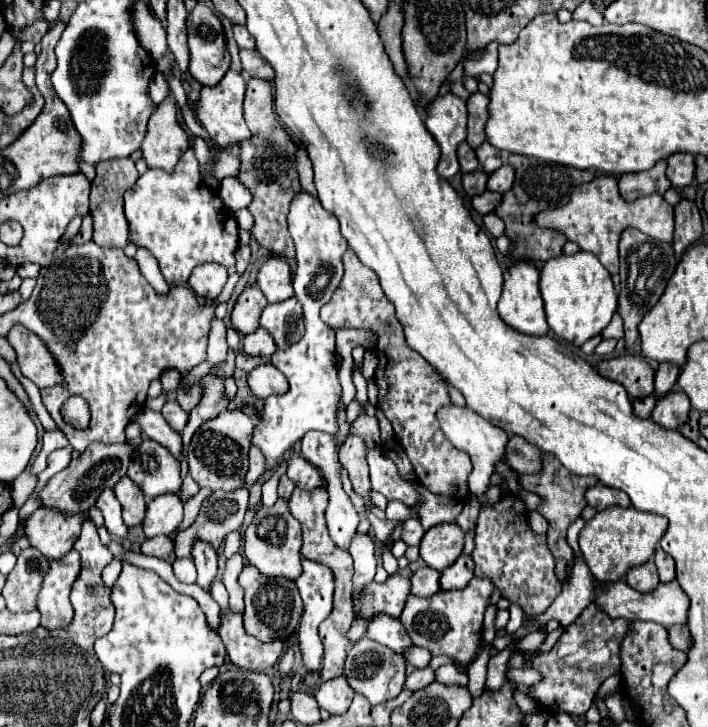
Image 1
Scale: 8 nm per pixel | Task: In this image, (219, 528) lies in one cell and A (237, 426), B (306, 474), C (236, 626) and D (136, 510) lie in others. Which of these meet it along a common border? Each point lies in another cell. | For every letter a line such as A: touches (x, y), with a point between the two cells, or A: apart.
A: touches (227, 491)
B: apart
C: apart
D: apart

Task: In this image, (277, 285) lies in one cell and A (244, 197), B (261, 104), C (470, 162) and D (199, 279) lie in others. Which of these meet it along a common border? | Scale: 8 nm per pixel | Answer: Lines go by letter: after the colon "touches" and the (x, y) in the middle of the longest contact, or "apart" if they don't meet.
A: apart
B: touches (282, 257)
C: apart
D: apart

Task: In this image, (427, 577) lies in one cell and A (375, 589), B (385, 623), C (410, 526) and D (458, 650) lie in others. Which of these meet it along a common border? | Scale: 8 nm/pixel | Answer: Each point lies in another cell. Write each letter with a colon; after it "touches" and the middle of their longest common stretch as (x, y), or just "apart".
A: touches (410, 583)
B: apart
C: apart
D: touches (425, 597)

